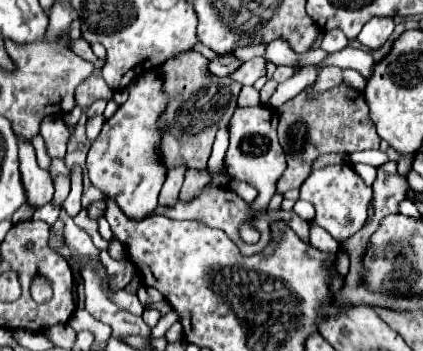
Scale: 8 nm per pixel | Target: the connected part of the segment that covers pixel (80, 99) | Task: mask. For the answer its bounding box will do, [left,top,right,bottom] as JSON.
[75,71,111,111]

